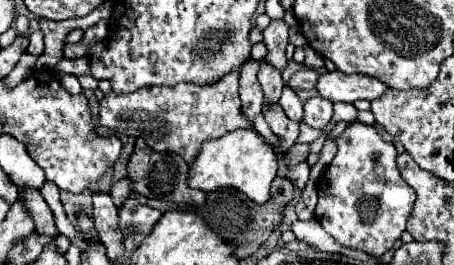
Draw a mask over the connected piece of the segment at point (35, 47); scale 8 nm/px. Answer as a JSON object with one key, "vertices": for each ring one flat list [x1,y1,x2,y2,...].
{"vertices":[[35,31,35,33,29,35,27,51,33,53,33,55,41,55,43,53,43,35,41,35,41,31]]}

